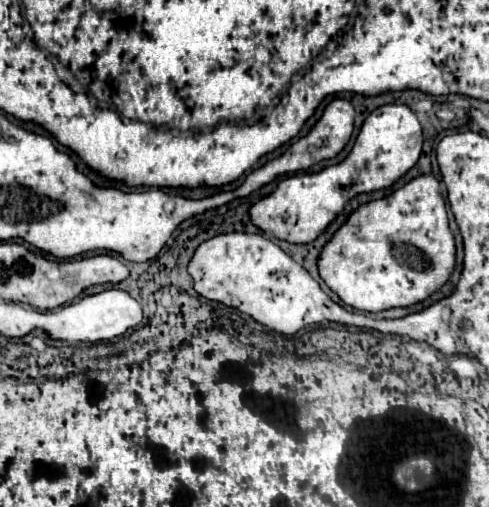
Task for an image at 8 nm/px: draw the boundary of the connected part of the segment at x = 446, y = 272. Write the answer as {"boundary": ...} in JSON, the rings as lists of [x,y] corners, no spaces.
{"boundary":[[[418,176],[394,194],[360,206],[324,246],[318,260],[322,280],[342,298],[344,304],[364,312],[382,312],[424,302],[448,282],[456,268],[456,244],[446,210],[440,182],[435,176]]]}

